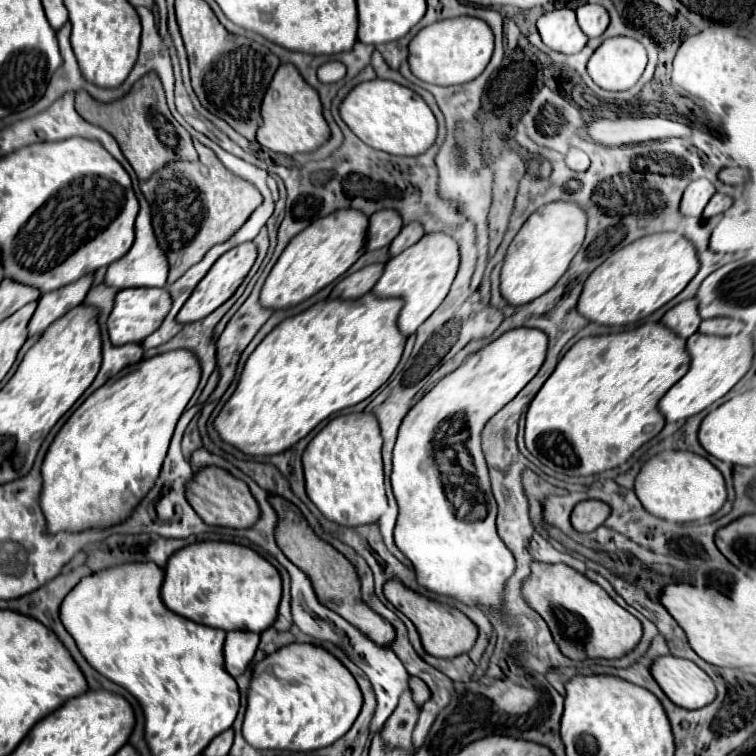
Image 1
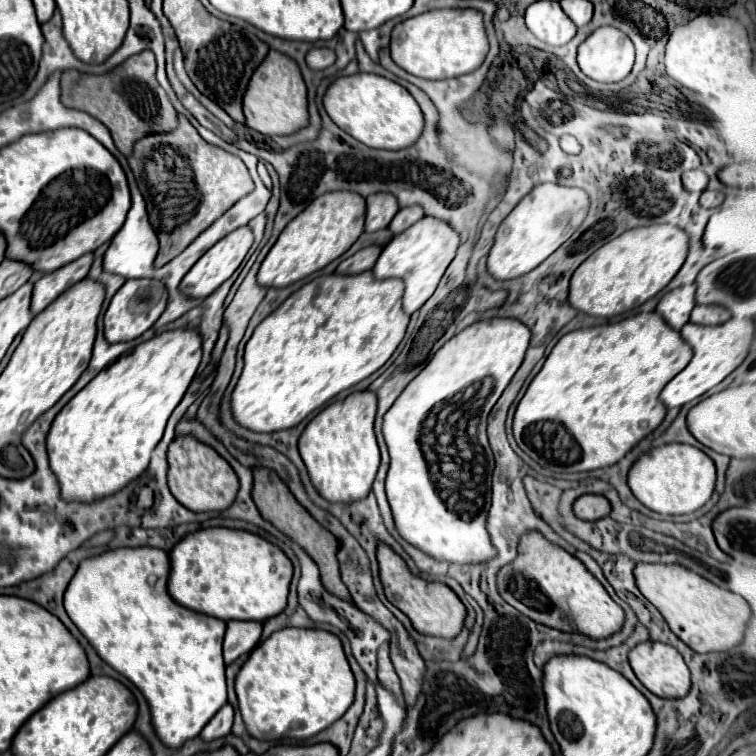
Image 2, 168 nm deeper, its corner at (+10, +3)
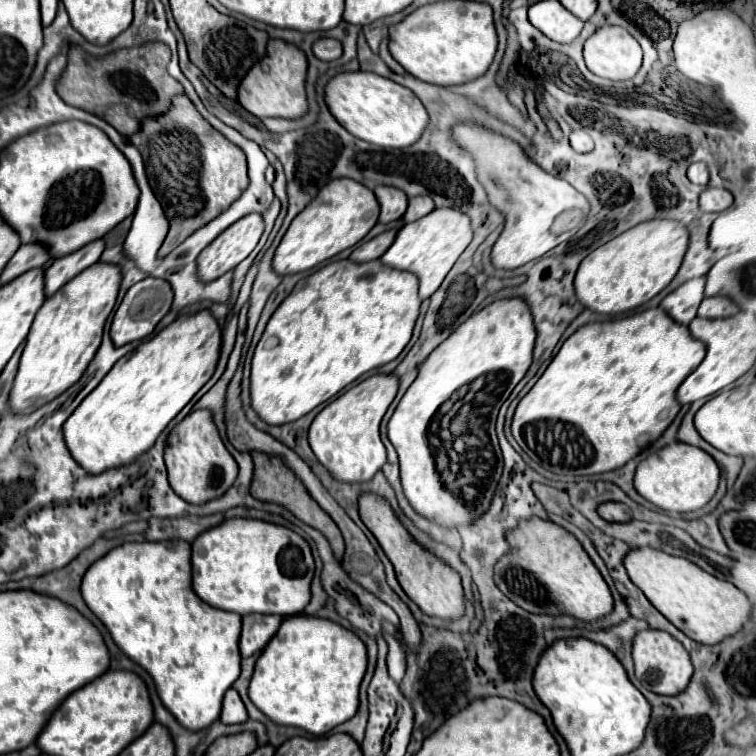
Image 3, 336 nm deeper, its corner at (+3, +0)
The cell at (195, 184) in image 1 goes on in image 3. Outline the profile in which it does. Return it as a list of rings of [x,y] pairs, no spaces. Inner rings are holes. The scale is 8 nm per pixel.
[[[185,95],[175,97],[171,113],[143,121],[143,129],[131,137],[131,143],[143,157],[149,185],[171,225],[159,249],[161,259],[197,229],[219,217],[247,189],[245,153],[215,131]]]

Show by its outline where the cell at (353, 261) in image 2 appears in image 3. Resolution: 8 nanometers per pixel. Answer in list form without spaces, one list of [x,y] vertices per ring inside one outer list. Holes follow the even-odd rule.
[[[385,231],[381,235],[377,235],[375,239],[359,245],[353,253],[351,253],[351,261],[353,263],[367,263],[367,261],[375,261],[379,259],[395,241],[395,231]]]

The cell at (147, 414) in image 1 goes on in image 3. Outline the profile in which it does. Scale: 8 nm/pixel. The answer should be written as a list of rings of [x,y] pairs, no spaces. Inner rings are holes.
[[[199,311],[191,317],[179,317],[153,339],[143,341],[133,353],[119,359],[113,369],[103,377],[103,381],[81,401],[81,405],[71,413],[63,425],[65,445],[71,457],[89,475],[101,475],[109,469],[125,467],[147,453],[165,427],[177,417],[177,413],[193,399],[193,395],[211,379],[221,347],[219,325],[207,311]]]

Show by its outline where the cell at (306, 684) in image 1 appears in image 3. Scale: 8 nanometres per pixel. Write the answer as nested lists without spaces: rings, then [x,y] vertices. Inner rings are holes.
[[[289,617],[281,623],[275,637],[267,643],[263,655],[255,663],[249,685],[249,697],[255,707],[275,725],[299,727],[313,735],[325,735],[333,727],[349,721],[359,707],[359,685],[367,669],[367,649],[363,641],[333,621],[319,617]]]

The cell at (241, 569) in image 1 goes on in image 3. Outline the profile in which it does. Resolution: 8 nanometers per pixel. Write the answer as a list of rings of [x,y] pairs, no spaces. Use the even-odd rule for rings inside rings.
[[[229,519],[223,521],[221,525],[201,533],[193,543],[191,543],[191,581],[193,581],[193,591],[195,595],[205,601],[211,607],[231,611],[237,615],[249,615],[249,613],[261,613],[261,615],[297,615],[305,609],[309,603],[309,585],[313,579],[313,557],[311,549],[301,539],[297,533],[265,523],[265,521],[255,521],[255,519]]]

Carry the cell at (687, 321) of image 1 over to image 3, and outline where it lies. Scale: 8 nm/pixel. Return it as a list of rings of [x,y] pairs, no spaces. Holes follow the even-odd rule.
[[[705,277],[689,279],[683,287],[669,293],[661,307],[681,325],[689,325],[697,317],[697,307],[703,301],[703,289],[705,289]]]

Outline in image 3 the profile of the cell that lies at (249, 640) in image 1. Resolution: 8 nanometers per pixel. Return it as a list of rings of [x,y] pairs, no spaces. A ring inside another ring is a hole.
[[[243,617],[243,631],[241,631],[241,641],[239,641],[239,651],[241,657],[247,659],[253,653],[261,651],[271,637],[277,633],[281,625],[281,617]]]

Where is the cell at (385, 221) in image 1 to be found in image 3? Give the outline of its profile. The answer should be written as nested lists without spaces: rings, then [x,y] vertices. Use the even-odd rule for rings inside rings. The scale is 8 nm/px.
[[[379,185],[375,189],[375,197],[381,205],[381,215],[379,215],[379,223],[387,225],[391,221],[397,221],[403,217],[403,213],[407,211],[407,195],[395,187],[385,187]]]

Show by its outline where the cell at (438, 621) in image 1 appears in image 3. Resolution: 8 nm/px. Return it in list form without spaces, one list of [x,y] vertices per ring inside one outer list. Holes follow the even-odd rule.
[[[363,495],[359,499],[359,513],[361,513],[361,521],[375,535],[375,539],[383,547],[385,555],[393,563],[397,581],[403,587],[405,595],[429,617],[439,617],[439,619],[447,619],[447,621],[461,619],[465,613],[461,577],[453,569],[449,569],[445,563],[435,559],[431,553],[427,553],[423,547],[419,547],[411,539],[411,535],[403,529],[403,525],[395,519],[387,501],[383,501],[381,497]]]

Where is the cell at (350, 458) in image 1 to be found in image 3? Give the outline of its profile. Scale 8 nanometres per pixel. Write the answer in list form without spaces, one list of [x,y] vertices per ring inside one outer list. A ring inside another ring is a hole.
[[[373,375],[351,387],[339,399],[329,403],[311,423],[309,445],[319,463],[341,483],[363,483],[373,479],[387,463],[385,445],[379,439],[379,423],[397,393],[395,375]]]

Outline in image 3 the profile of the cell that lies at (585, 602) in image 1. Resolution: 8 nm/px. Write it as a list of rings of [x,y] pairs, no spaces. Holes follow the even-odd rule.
[[[521,521],[507,537],[511,553],[495,565],[495,583],[515,605],[535,615],[571,615],[593,623],[613,611],[611,591],[581,543],[553,521]]]

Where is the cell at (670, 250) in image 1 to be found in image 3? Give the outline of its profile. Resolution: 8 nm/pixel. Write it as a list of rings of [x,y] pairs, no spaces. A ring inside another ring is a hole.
[[[647,221],[589,253],[575,275],[575,295],[583,307],[615,315],[641,307],[661,293],[677,275],[689,247],[687,227],[679,221]]]

